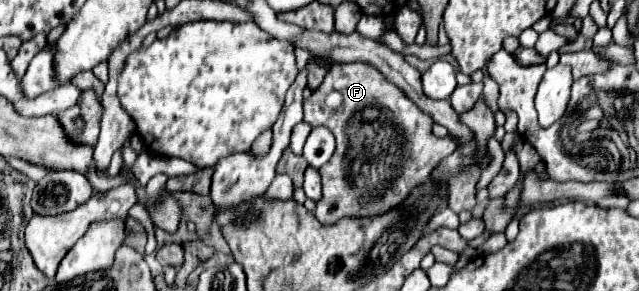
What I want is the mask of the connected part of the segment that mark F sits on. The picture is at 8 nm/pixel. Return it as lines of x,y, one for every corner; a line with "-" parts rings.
363,62
333,64
322,85
304,99
304,121
312,127
328,127
336,137
336,151
332,159
322,165
322,199
316,203
314,215
322,225
334,225
342,217
378,217
396,209
410,191
422,185
432,169
448,157
456,143
450,137
438,139
432,135
432,117
422,113
402,89
386,81
386,77
372,65

